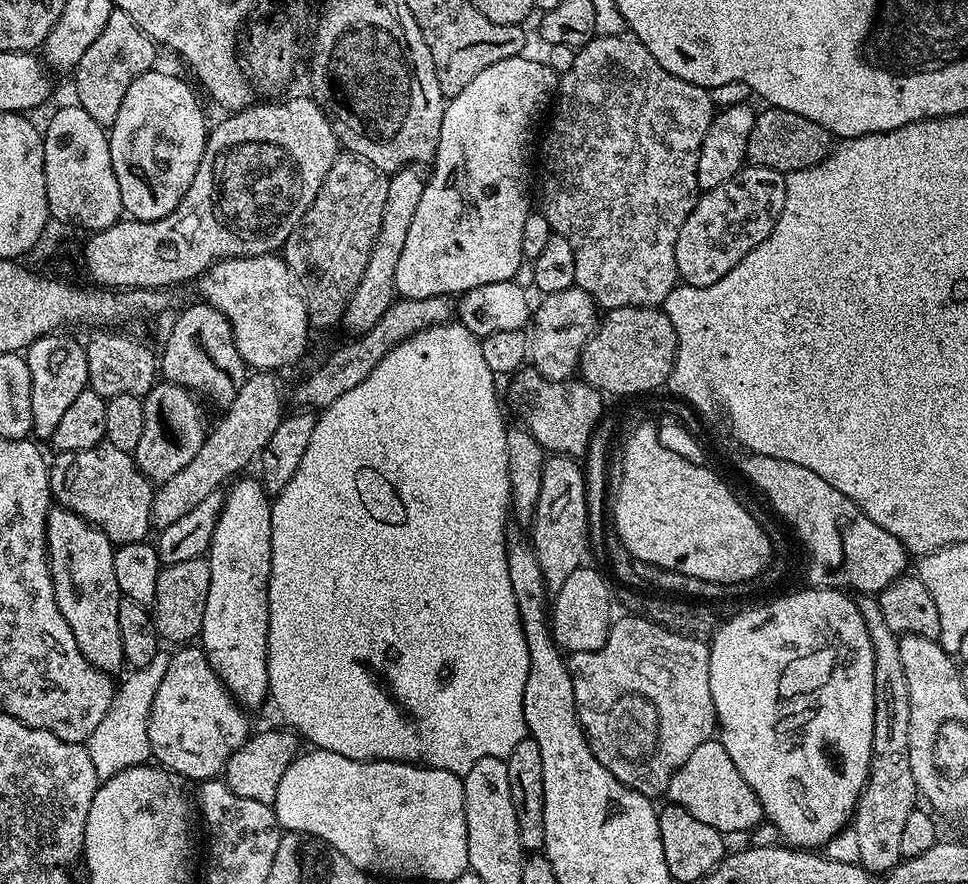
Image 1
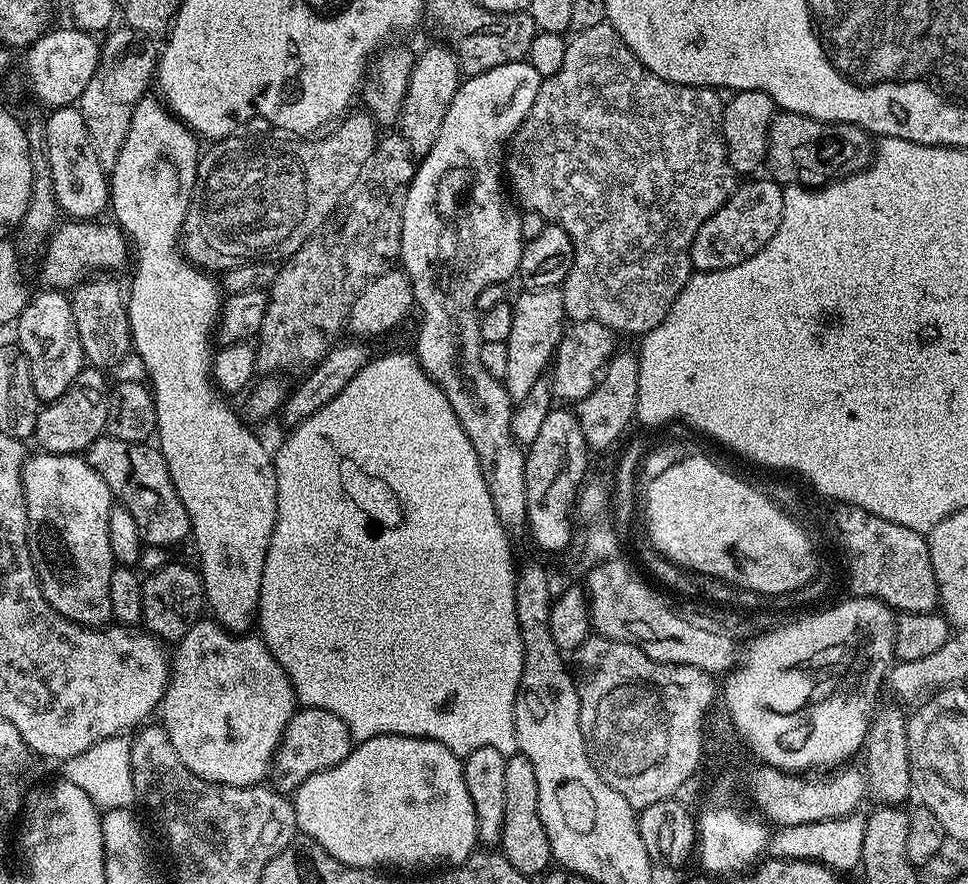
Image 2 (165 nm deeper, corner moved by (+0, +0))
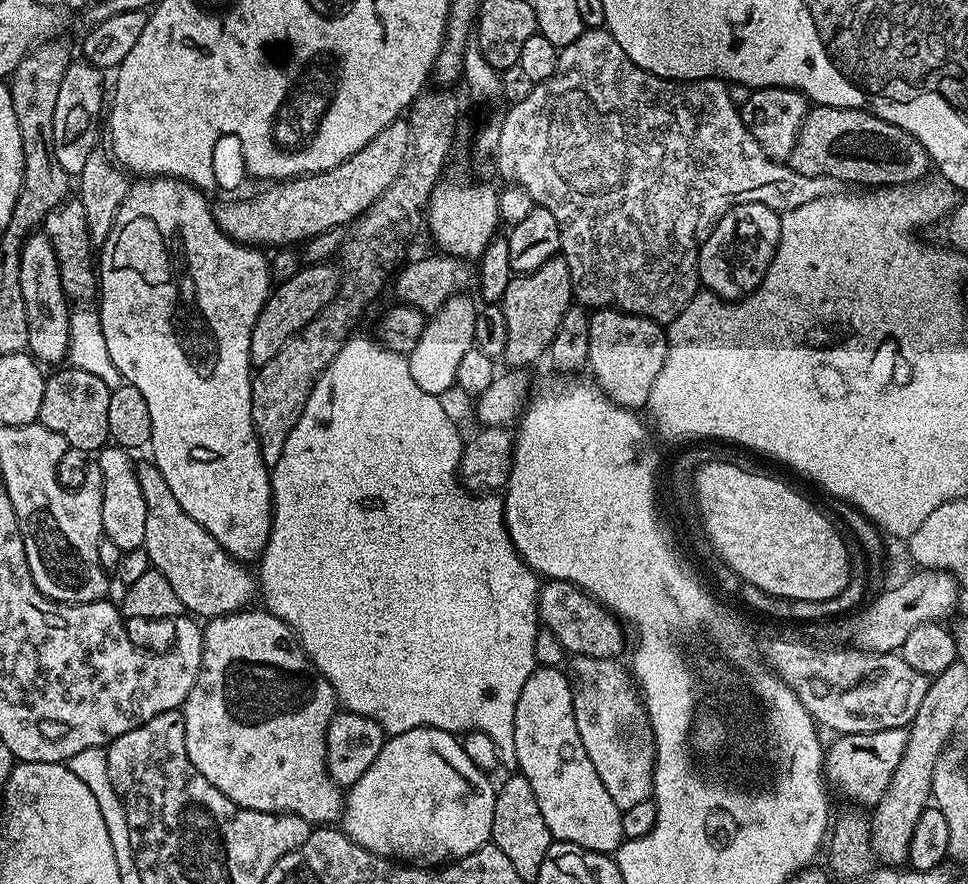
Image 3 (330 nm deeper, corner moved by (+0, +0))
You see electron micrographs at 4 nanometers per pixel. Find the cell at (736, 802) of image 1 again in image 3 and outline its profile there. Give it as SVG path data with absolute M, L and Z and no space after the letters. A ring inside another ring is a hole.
M891 728L890 730L878 730L877 732L863 732L862 734L840 734L835 737L832 745L827 745L826 751L822 756L822 771L825 781L832 784L848 800L853 800L853 805L864 806L860 804L875 805L880 796L886 790L890 778L894 778L894 770L898 762L902 762L902 754L906 750L908 741L907 728Z

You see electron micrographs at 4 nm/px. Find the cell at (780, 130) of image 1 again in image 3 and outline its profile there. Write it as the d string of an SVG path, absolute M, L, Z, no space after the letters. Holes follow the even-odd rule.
M825 104L809 107L786 163L798 174L838 178L844 186L912 184L923 181L930 172L930 161L922 142L906 134L906 130L878 118L873 112Z

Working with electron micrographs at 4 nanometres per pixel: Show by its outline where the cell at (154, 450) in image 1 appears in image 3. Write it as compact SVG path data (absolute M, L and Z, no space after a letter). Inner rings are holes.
M327 262L318 265L303 265L296 271L294 278L275 285L269 291L268 301L262 306L262 310L258 314L258 322L254 322L254 330L250 334L249 358L253 365L259 366L270 362L270 358L274 358L274 354L278 354L278 350L282 350L282 346L286 346L286 342L294 333L307 326L338 295L341 279L341 273Z

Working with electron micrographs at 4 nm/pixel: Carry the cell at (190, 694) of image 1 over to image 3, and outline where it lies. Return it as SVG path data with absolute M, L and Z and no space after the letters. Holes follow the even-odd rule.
M241 610L225 616L213 616L203 625L204 649L201 652L198 678L194 682L190 694L184 700L182 709L184 729L186 730L186 754L190 758L190 762L194 762L198 774L202 774L202 778L206 778L206 782L218 786L218 790L222 790L222 794L226 794L226 798L230 798L238 806L259 812L289 812L313 826L331 825L335 821L332 819L335 816L337 819L342 812L342 789L340 785L332 781L332 775L328 772L328 763L326 762L326 730L332 717L338 711L336 691L330 686L328 679L316 671L315 666L304 653L304 649L300 647L296 635L292 633L291 628L286 626L286 622L282 622L267 610L252 611Z

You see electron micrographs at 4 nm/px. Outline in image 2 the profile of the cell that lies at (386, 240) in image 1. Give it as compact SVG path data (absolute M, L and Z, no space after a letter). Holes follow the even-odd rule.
M439 47L428 48L421 56L415 57L406 98L400 111L398 135L407 142L416 158L423 158L434 146L434 142L438 142L438 130L442 130L442 122L446 122L446 110L450 110L450 102L454 102L454 94L462 83L458 58L451 48Z

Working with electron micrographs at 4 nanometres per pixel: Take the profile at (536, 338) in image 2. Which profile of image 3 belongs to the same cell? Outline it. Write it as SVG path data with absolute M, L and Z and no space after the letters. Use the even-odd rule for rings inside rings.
M558 254L550 258L550 262L542 262L542 266L533 272L513 275L502 299L506 330L503 363L520 370L523 364L538 359L543 352L545 355L551 349L554 334L558 334L562 314L566 314L573 302L570 266L566 266L563 255Z

